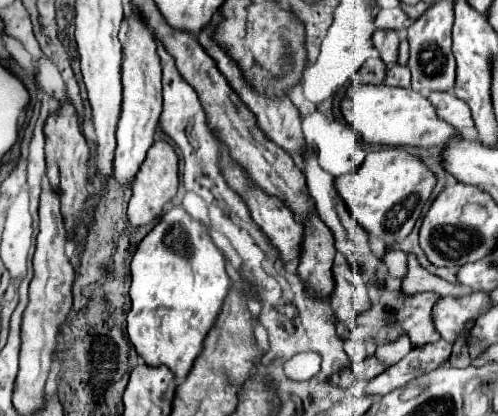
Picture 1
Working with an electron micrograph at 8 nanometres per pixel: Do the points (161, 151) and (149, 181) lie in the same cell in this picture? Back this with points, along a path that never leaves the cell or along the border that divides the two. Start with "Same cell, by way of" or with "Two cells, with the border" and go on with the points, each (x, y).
Same cell, by way of (156, 167)

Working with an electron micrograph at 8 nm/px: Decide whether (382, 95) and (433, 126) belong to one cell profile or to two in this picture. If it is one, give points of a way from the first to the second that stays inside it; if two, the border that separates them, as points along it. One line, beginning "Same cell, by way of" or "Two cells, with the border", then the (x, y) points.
Same cell, by way of (386, 99), (395, 103)

